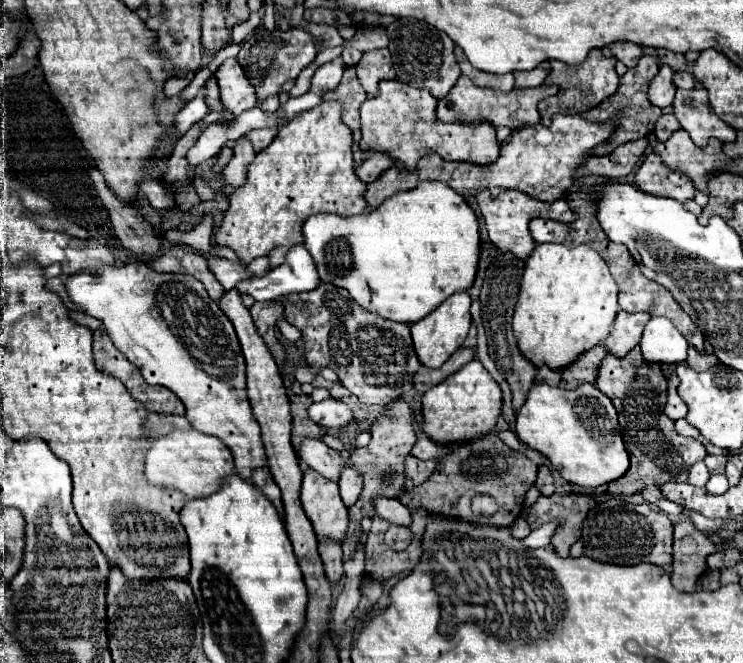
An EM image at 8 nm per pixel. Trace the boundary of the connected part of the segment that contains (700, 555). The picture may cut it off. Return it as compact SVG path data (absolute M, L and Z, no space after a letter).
M683 512L683 520L675 524L671 572L673 586L683 592L693 592L699 576L707 570L705 558L715 550L717 546L709 540L709 536L699 532L691 522L689 514Z

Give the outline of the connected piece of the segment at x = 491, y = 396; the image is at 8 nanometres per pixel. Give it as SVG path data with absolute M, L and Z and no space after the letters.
M469 362L443 382L435 384L435 388L429 388L423 394L423 422L421 428L425 434L439 442L439 444L449 444L455 440L471 440L479 438L481 434L489 432L497 416L501 412L501 388L499 384L491 378L491 374L483 368L481 362Z

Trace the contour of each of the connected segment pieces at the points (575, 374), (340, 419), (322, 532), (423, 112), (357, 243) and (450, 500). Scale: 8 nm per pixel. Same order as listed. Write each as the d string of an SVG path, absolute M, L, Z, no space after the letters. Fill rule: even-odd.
M597 344L591 350L583 352L575 362L571 362L567 368L561 370L559 388L571 390L581 382L595 382L597 366L601 364L605 354L607 354L607 348L603 344Z
M327 398L323 402L313 402L309 406L309 418L325 428L341 428L351 422L351 408L339 400Z
M315 470L303 474L301 504L319 538L343 542L347 536L347 506L339 496L339 484L323 478Z
M381 80L379 94L367 98L361 104L361 150L381 150L391 154L391 158L403 162L409 170L415 168L417 160L425 154L437 152L445 160L471 162L471 164L491 164L499 156L499 142L495 138L495 128L487 122L479 126L445 124L435 116L437 98L427 92L413 88L399 80Z
M423 180L415 190L387 198L369 214L337 216L329 212L311 214L303 224L305 248L315 260L321 282L345 288L359 306L383 318L413 324L433 312L449 294L469 290L479 260L479 224L475 212L445 182Z
M495 434L483 436L479 440L471 440L461 444L455 452L439 458L439 466L431 478L411 490L403 490L399 500L407 508L423 506L431 514L447 514L449 518L461 518L477 524L493 524L493 526L509 526L523 510L525 494L535 484L537 464L527 456L513 452L503 440ZM477 494L489 494L497 502L499 510L493 516L473 516L471 500Z

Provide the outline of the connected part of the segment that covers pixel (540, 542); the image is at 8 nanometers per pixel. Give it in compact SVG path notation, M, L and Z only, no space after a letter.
M555 520L545 522L537 530L533 530L527 538L523 538L523 544L527 548L547 548L551 544L551 538L553 538L555 530L557 530L557 522Z

